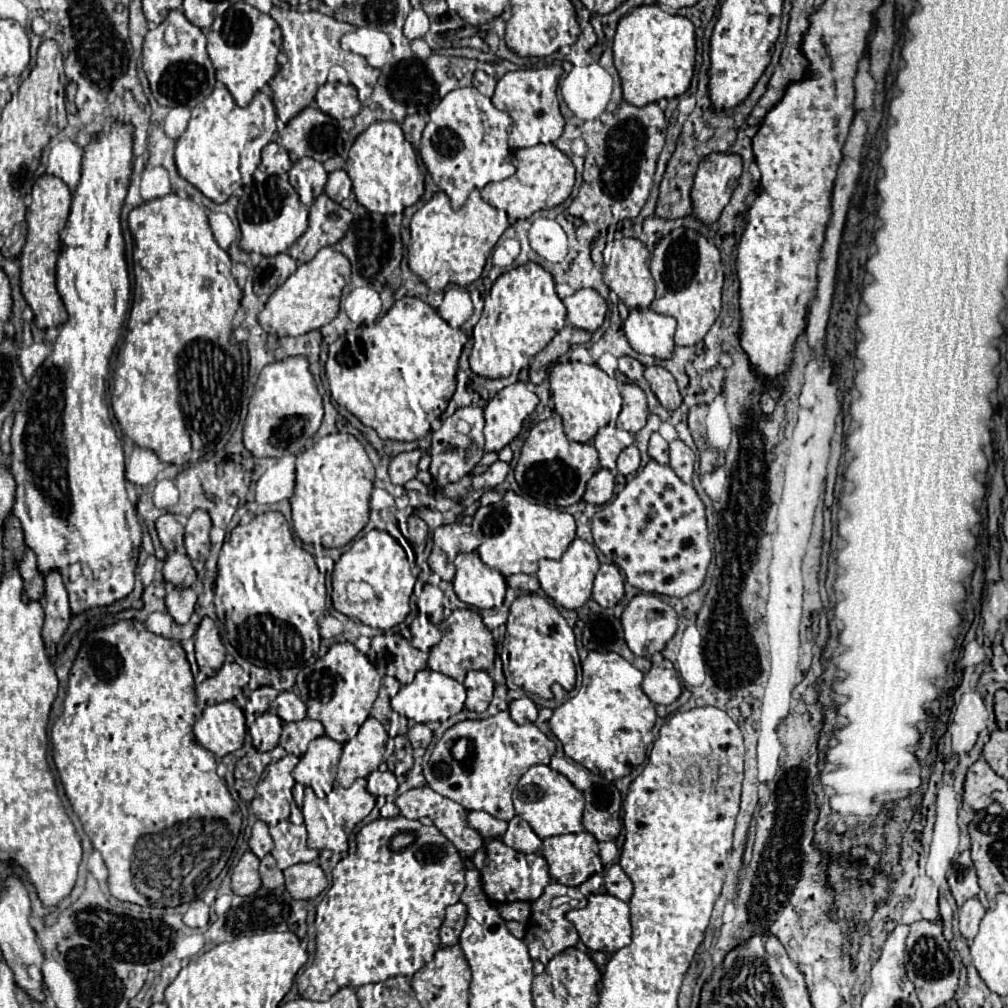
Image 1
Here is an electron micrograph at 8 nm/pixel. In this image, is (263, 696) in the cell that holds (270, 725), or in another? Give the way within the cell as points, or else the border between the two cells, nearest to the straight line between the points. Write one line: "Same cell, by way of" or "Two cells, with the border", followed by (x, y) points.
Two cells, with the border (249, 724), (254, 723), (260, 715), (272, 709)

